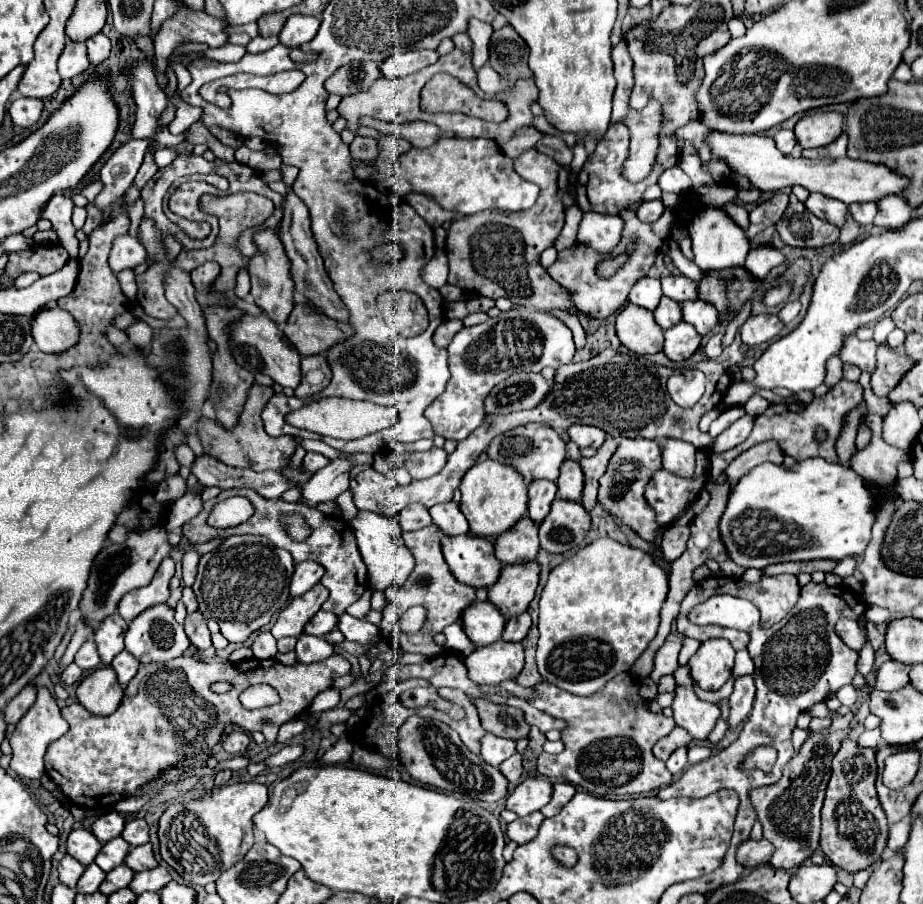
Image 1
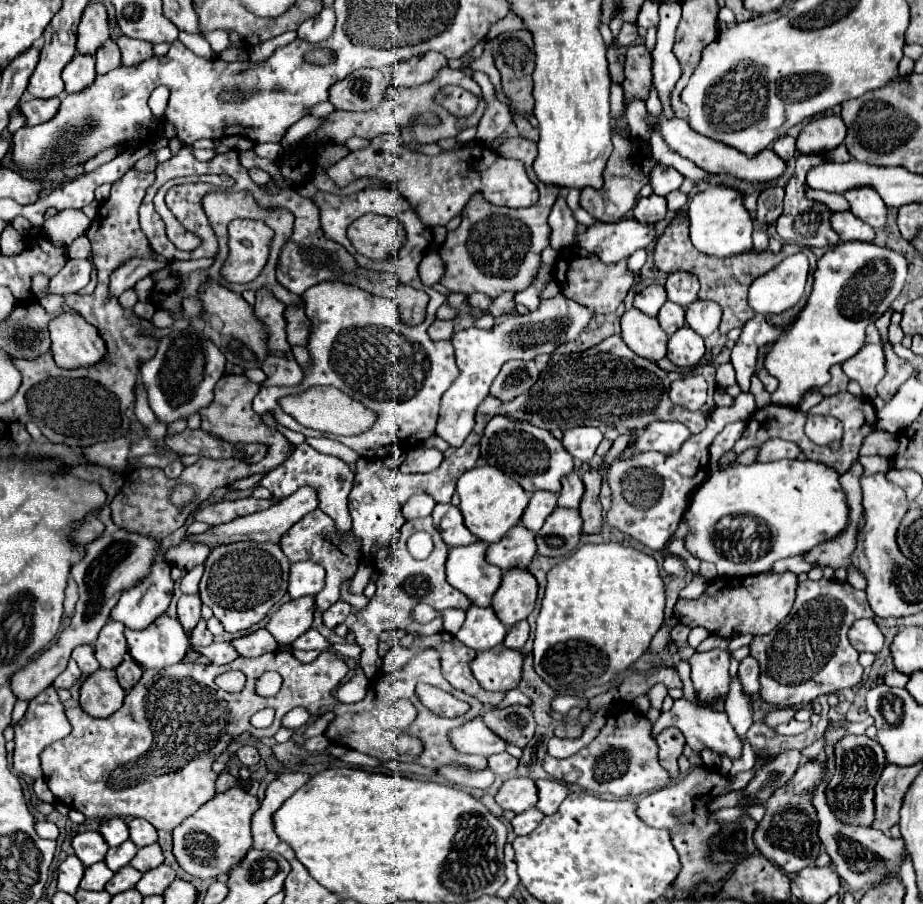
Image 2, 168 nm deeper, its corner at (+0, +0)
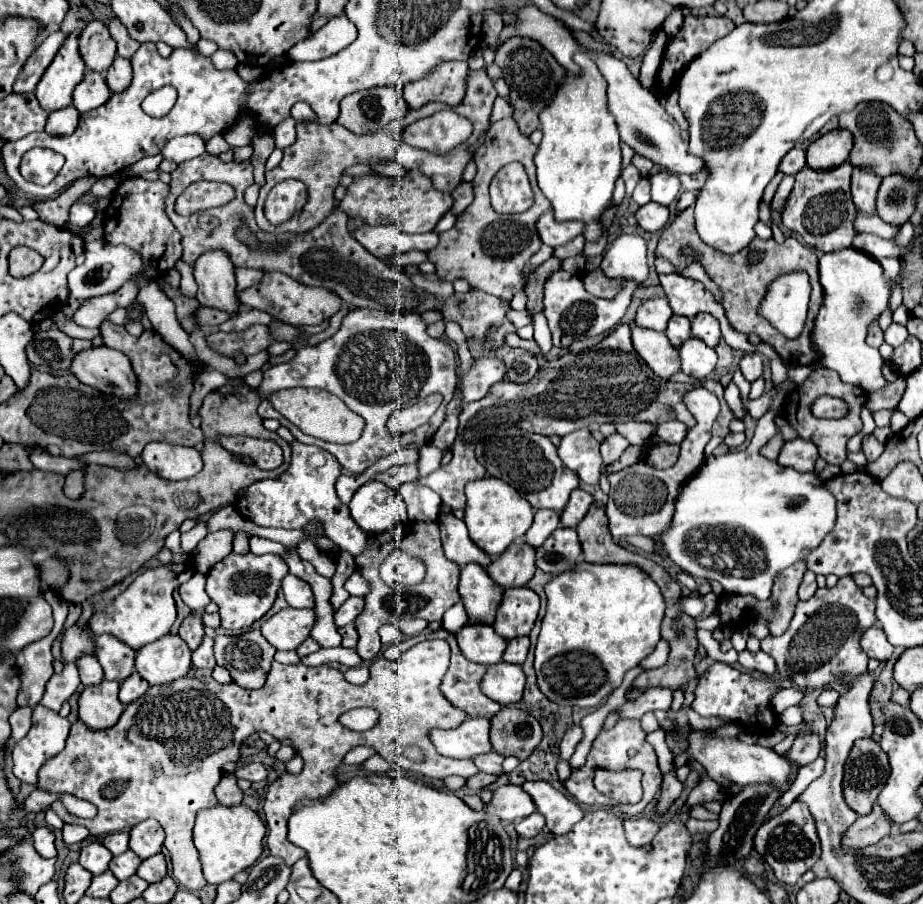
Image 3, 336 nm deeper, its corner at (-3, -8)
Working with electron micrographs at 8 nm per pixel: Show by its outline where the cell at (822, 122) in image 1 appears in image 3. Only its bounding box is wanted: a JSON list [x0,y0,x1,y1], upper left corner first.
[807,130,853,170]

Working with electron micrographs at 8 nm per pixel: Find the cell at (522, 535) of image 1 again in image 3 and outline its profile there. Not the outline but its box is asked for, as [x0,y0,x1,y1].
[487,542,535,588]

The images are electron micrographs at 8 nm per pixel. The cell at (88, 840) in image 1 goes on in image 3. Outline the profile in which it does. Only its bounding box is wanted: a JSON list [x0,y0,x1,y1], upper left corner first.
[79,840,113,874]

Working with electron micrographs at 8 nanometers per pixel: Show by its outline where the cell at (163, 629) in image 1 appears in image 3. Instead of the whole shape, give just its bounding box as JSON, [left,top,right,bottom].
[135,634,191,686]

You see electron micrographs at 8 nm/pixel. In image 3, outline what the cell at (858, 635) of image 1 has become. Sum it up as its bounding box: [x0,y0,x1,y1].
[861,626,893,662]

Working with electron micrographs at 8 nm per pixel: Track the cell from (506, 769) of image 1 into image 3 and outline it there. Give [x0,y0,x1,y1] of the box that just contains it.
[473,752,503,774]

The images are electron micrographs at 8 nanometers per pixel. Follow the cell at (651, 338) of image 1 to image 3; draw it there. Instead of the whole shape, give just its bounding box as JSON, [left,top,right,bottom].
[631,326,681,380]

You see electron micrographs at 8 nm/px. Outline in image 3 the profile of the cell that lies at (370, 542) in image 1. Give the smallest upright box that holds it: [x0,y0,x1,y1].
[349,480,407,532]

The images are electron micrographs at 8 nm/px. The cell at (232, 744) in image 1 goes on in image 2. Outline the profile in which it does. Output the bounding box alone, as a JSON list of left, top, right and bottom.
[236,746,260,766]

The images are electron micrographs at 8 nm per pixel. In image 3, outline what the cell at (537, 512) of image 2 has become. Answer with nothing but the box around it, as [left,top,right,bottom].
[525,510,559,548]

